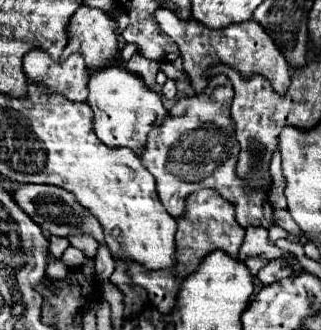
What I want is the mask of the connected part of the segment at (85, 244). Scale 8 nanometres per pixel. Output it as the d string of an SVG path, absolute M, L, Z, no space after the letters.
M69 235L67 239L71 241L71 245L73 245L73 247L81 249L87 257L95 259L97 249L99 249L99 243L97 243L95 239L91 239L91 235Z

